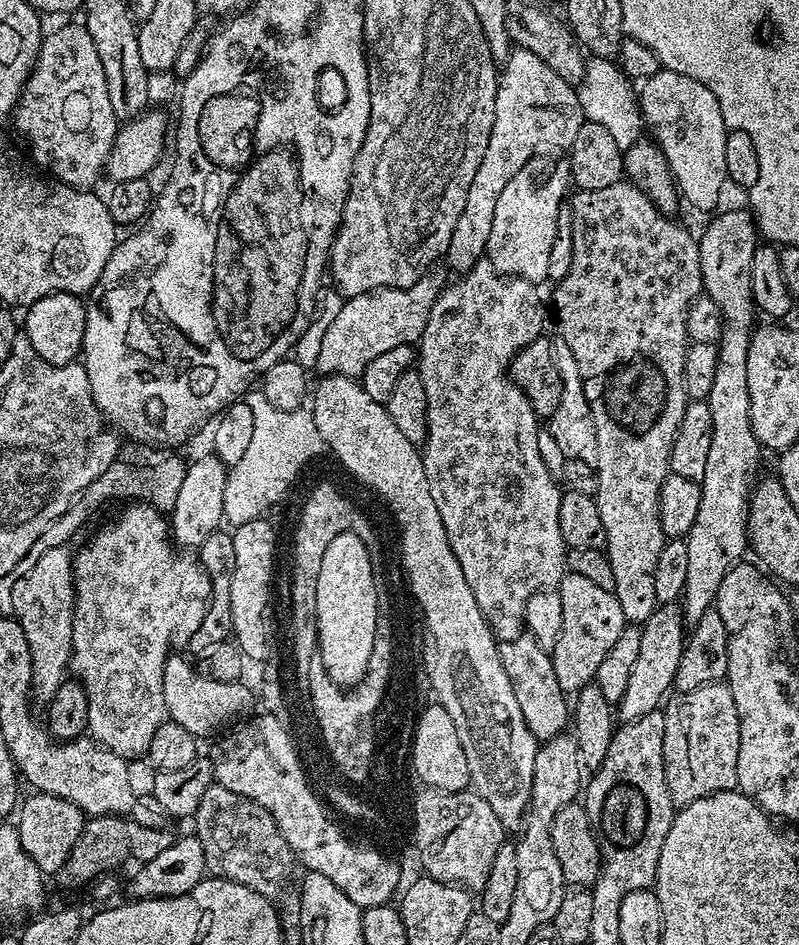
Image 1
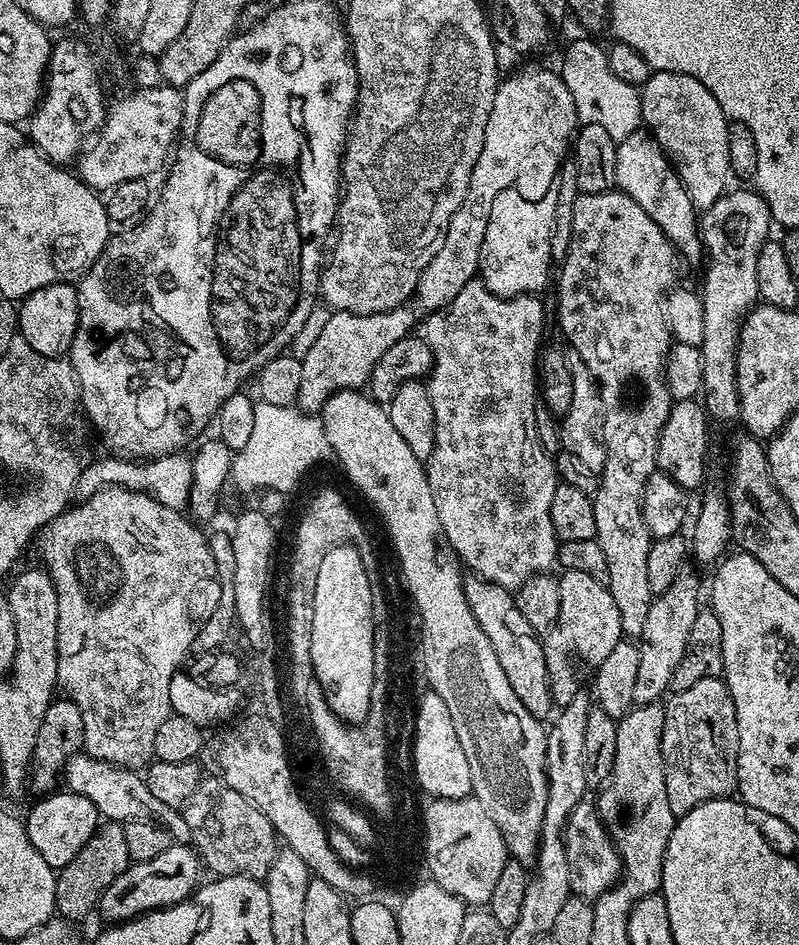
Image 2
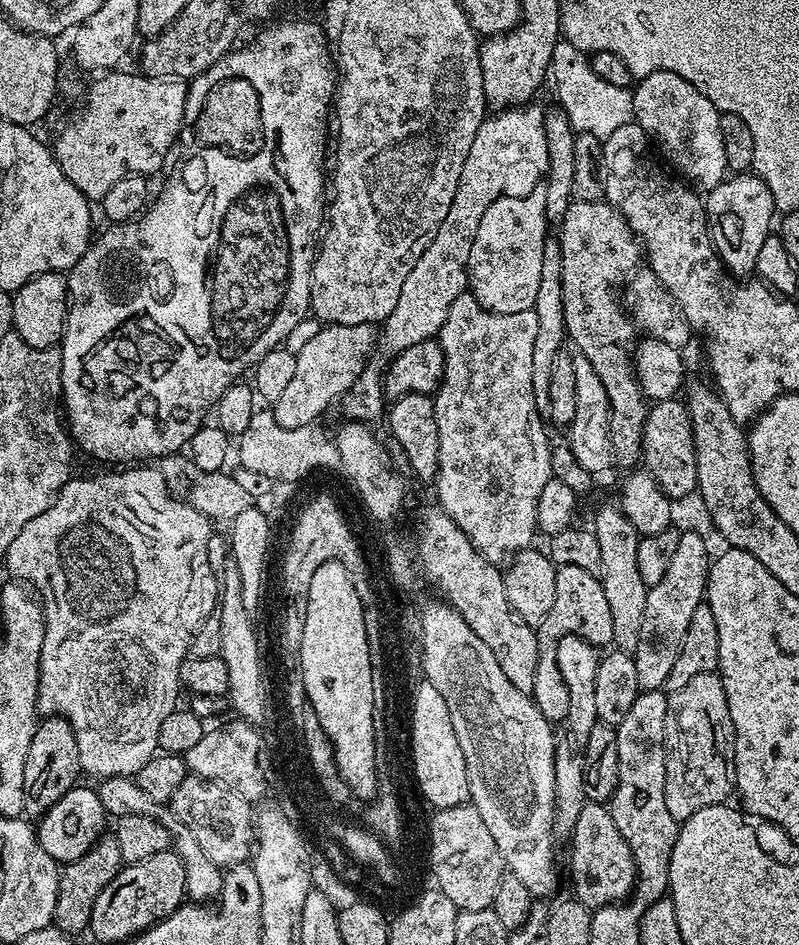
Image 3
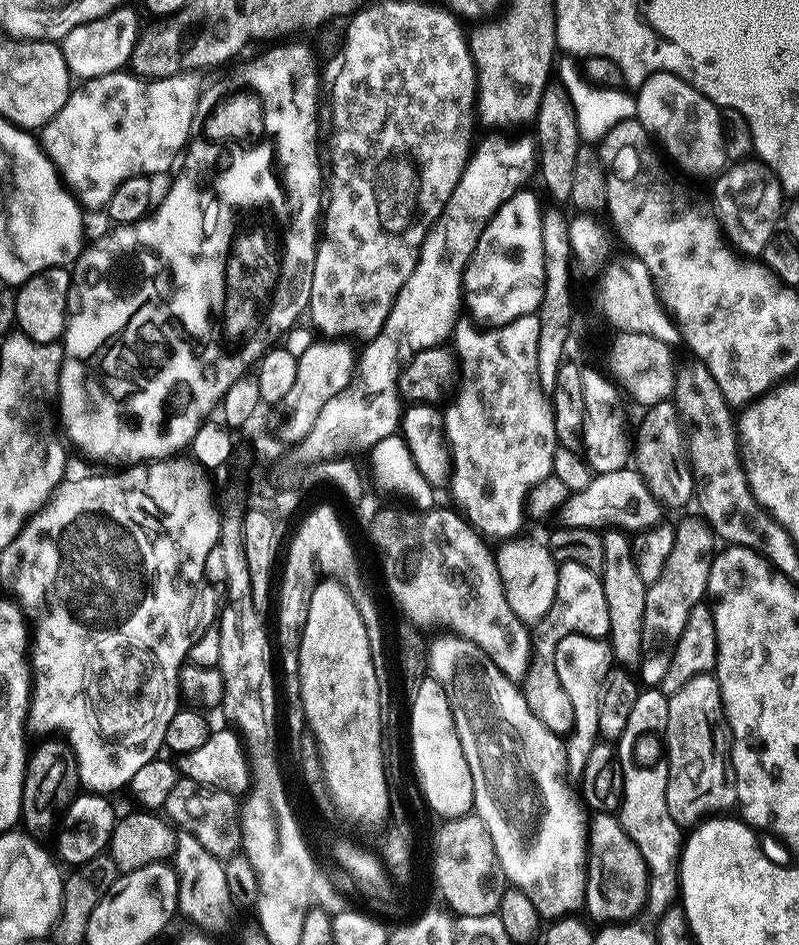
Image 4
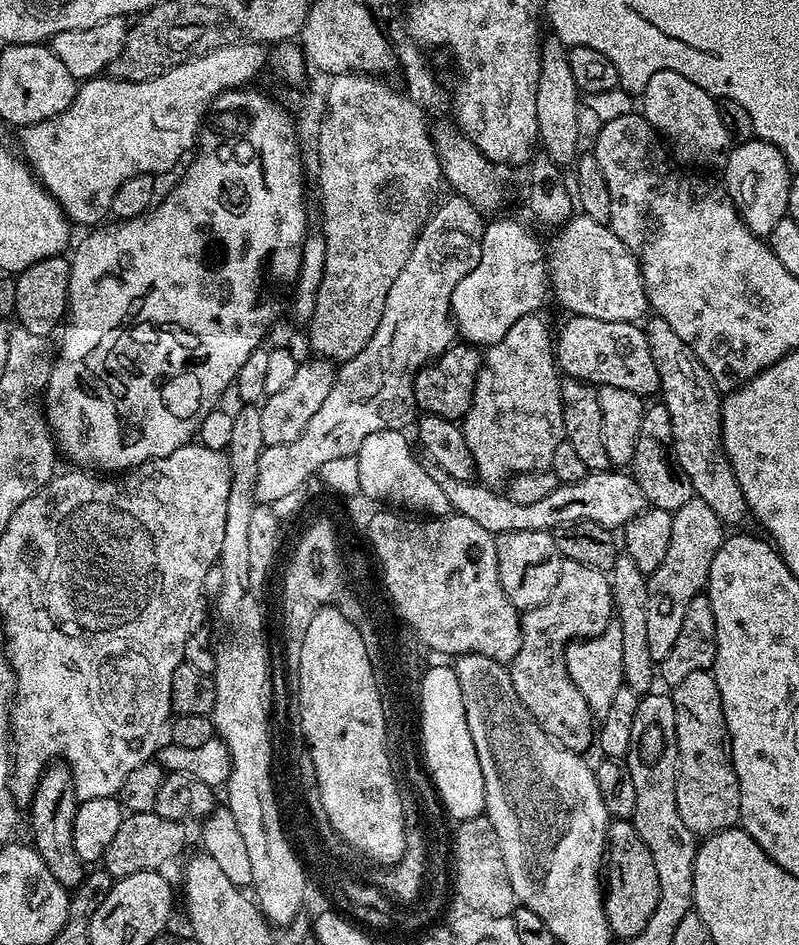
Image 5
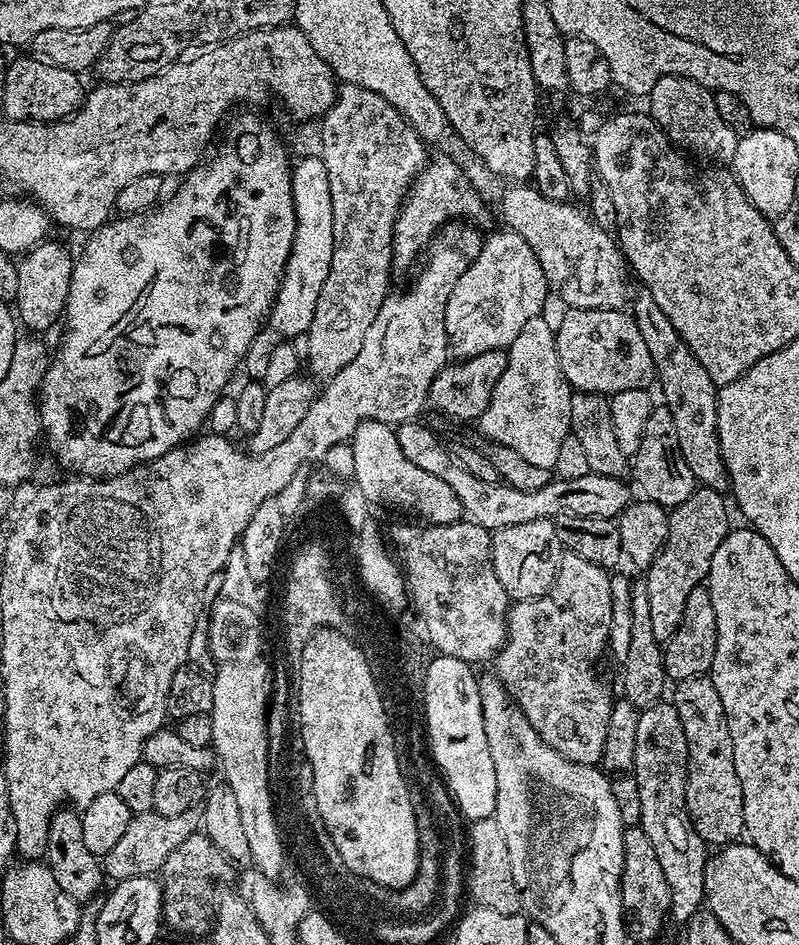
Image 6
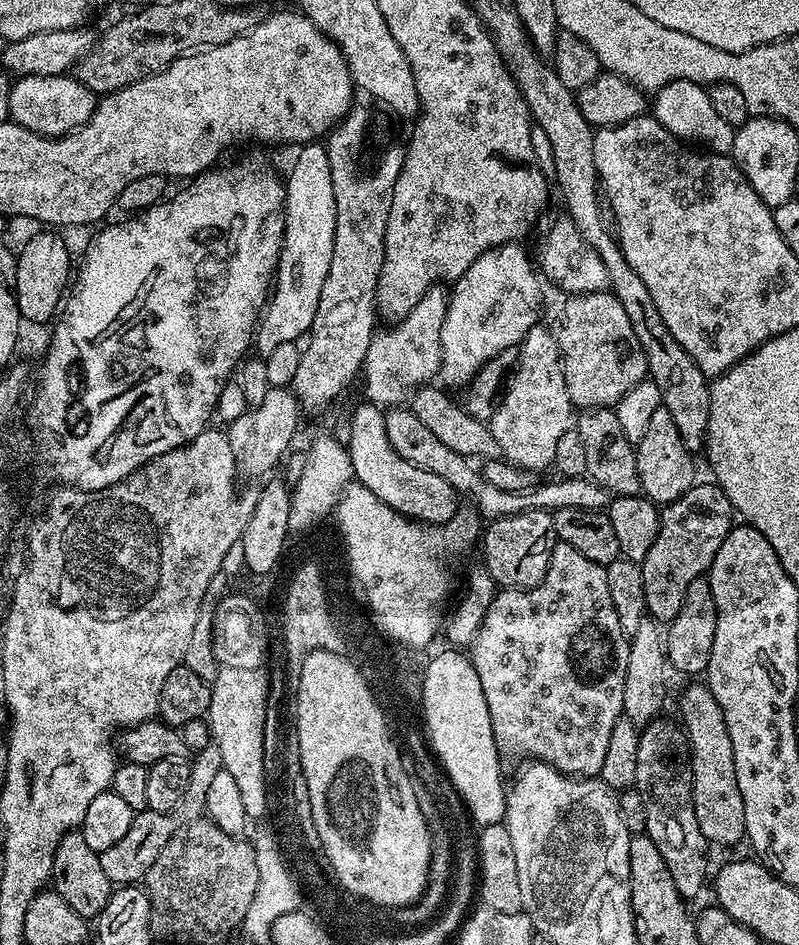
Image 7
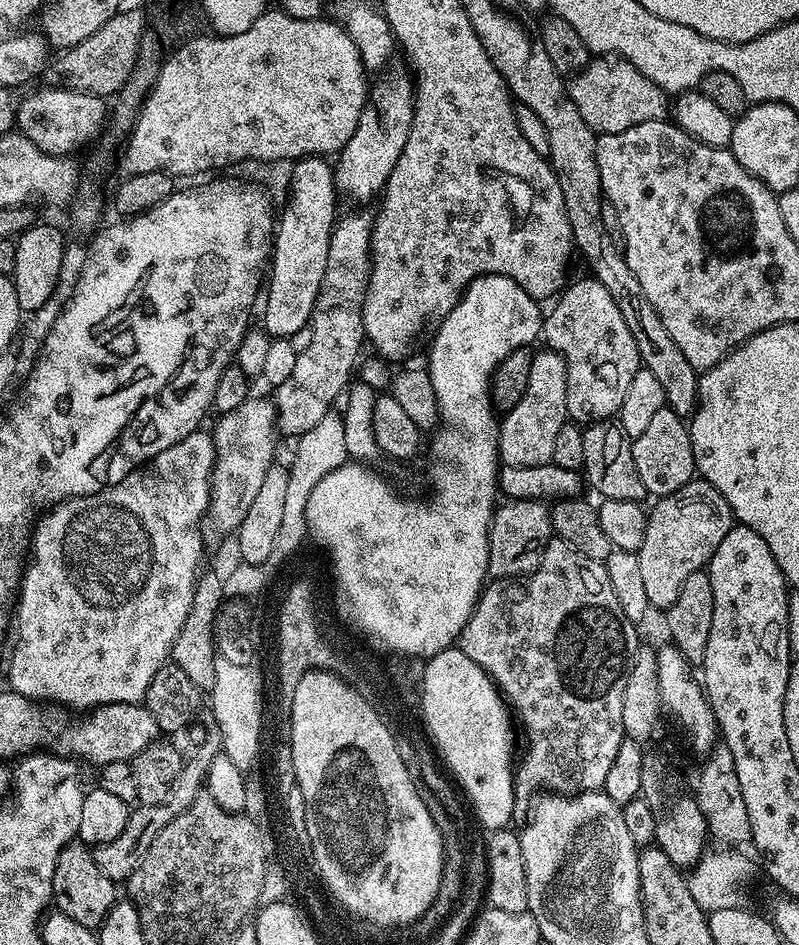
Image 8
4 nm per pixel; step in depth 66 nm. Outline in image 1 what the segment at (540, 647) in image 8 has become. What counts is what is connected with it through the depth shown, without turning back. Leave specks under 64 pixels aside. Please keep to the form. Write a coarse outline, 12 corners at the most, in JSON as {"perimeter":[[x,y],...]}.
{"perimeter":[[565,571],[558,686],[595,681],[626,621],[615,592]]}

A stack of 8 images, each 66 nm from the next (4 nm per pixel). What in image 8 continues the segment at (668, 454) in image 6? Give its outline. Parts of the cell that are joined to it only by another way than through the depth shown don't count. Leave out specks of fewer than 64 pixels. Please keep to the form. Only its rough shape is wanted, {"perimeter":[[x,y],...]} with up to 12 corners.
{"perimeter":[[670,407],[634,437],[649,497],[697,475],[688,424]]}

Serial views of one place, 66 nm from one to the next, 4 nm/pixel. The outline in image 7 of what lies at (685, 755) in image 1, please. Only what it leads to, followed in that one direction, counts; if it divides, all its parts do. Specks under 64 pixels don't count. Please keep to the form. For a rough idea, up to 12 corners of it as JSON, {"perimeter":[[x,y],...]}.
{"perimeter":[[707,683],[680,696],[694,818],[709,845],[745,839],[724,715]]}

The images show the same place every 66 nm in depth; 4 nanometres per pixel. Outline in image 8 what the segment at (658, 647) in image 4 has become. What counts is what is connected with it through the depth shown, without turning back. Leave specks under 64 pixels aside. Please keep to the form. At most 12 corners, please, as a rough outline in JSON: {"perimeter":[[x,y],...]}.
{"perimeter":[[694,478],[659,497],[636,552],[646,598],[666,610],[734,526]]}

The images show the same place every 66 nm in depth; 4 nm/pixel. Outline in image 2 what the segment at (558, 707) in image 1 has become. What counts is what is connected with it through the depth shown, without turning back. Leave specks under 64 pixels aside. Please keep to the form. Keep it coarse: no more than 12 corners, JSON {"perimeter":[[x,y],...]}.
{"perimeter":[[472,574],[464,597],[531,716],[554,708],[541,637],[515,595]]}

